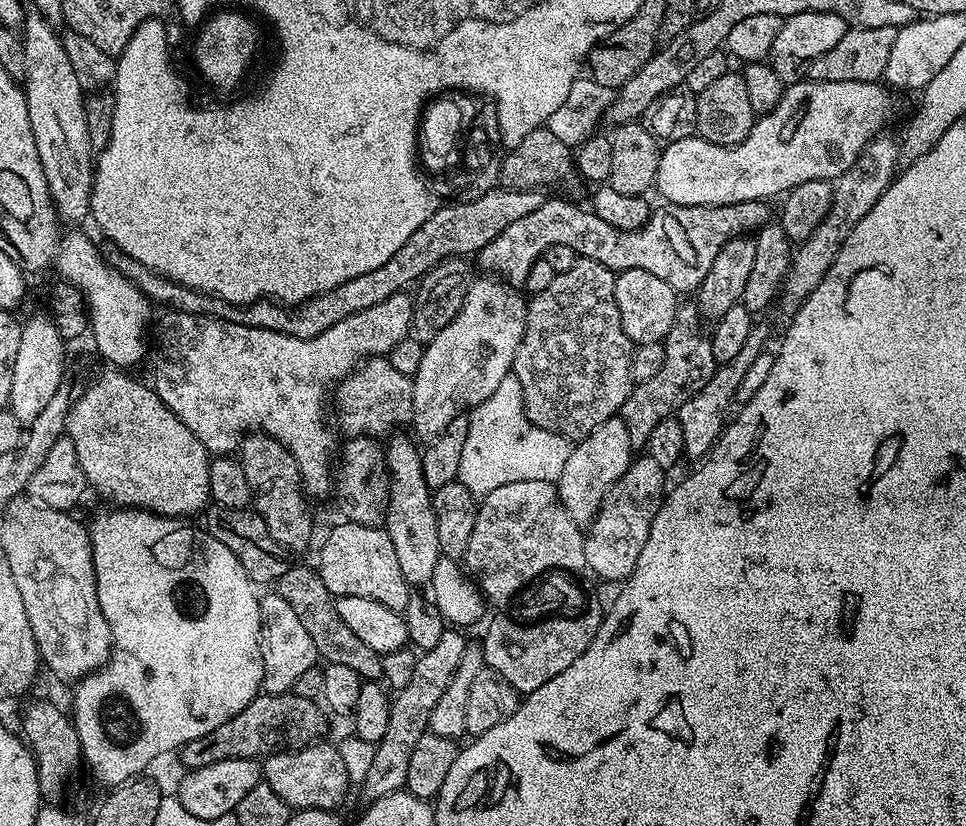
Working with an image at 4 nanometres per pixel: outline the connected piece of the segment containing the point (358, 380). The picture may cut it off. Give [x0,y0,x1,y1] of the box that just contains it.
[334,356,414,438]

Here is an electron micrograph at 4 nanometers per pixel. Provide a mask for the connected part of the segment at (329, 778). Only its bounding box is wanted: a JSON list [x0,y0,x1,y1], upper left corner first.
[262,742,350,810]

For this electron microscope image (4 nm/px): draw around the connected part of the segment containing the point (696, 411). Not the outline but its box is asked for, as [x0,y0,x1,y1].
[678,322,768,462]

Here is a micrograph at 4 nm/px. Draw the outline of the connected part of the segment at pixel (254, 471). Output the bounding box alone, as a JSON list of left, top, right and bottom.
[238,434,312,553]

